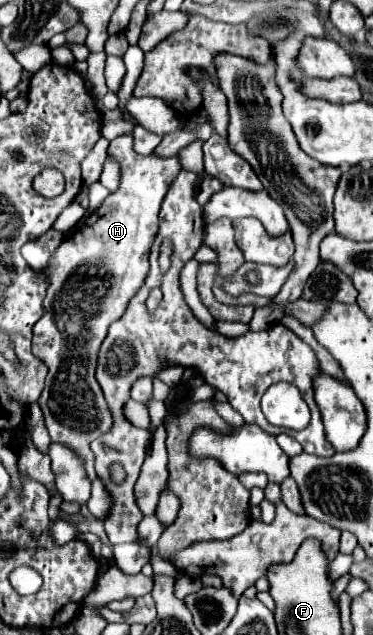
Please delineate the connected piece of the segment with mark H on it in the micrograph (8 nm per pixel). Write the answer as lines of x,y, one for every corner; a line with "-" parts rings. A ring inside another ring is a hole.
131,134
118,136
111,141
109,153
121,163
121,183
119,189
109,195
99,209
95,209
89,217
85,217
85,223
71,235
65,237
61,247
57,249
55,257
51,259
49,267
45,269
49,273
51,285
47,289
47,297
43,301
43,317
33,327
33,355
39,357
47,367
49,375
39,407
45,415
45,427
51,435
51,441
63,443
77,451
85,459
85,471
91,481
95,481
95,455
91,451
91,441
105,435
111,425
113,417
107,407
107,401
103,397
103,391
95,379
95,367
97,367
97,351
107,337
107,329
113,321
117,321
131,297
137,293
137,289
145,283
145,277
149,273
149,253
151,245
155,241
157,229
159,229
159,207
161,201
181,171
181,165
177,157
161,159
155,155
139,155
133,149
133,136

